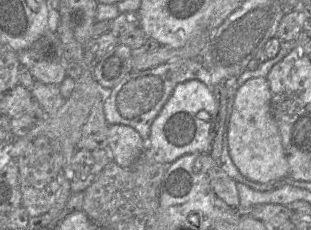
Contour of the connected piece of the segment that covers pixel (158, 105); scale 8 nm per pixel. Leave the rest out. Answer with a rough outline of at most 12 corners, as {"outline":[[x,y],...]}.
{"outline":[[195,58],[131,71],[103,100],[109,125],[134,128],[147,142],[175,86],[203,82]]}

